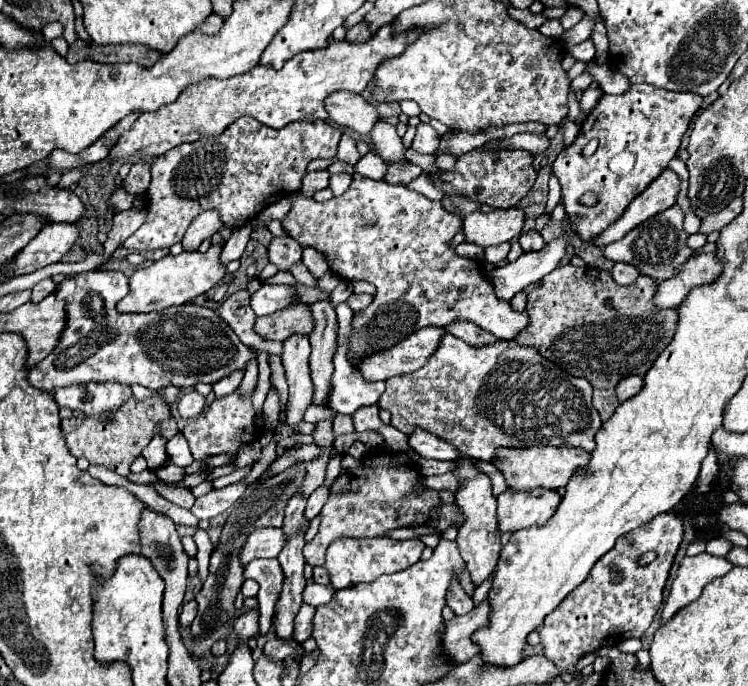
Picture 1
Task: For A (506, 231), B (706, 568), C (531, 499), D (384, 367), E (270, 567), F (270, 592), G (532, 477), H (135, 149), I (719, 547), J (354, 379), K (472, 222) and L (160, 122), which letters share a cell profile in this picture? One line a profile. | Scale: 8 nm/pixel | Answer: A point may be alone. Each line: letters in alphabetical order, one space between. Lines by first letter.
A K
B
C
D
E F
G
H L
I
J

